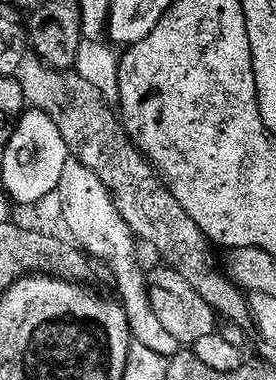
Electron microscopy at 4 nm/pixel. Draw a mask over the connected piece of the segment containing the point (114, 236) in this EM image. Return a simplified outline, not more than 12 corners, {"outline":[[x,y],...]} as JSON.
{"outline":[[69,157],[57,187],[75,244],[106,263],[131,338],[179,354],[105,186]]}

